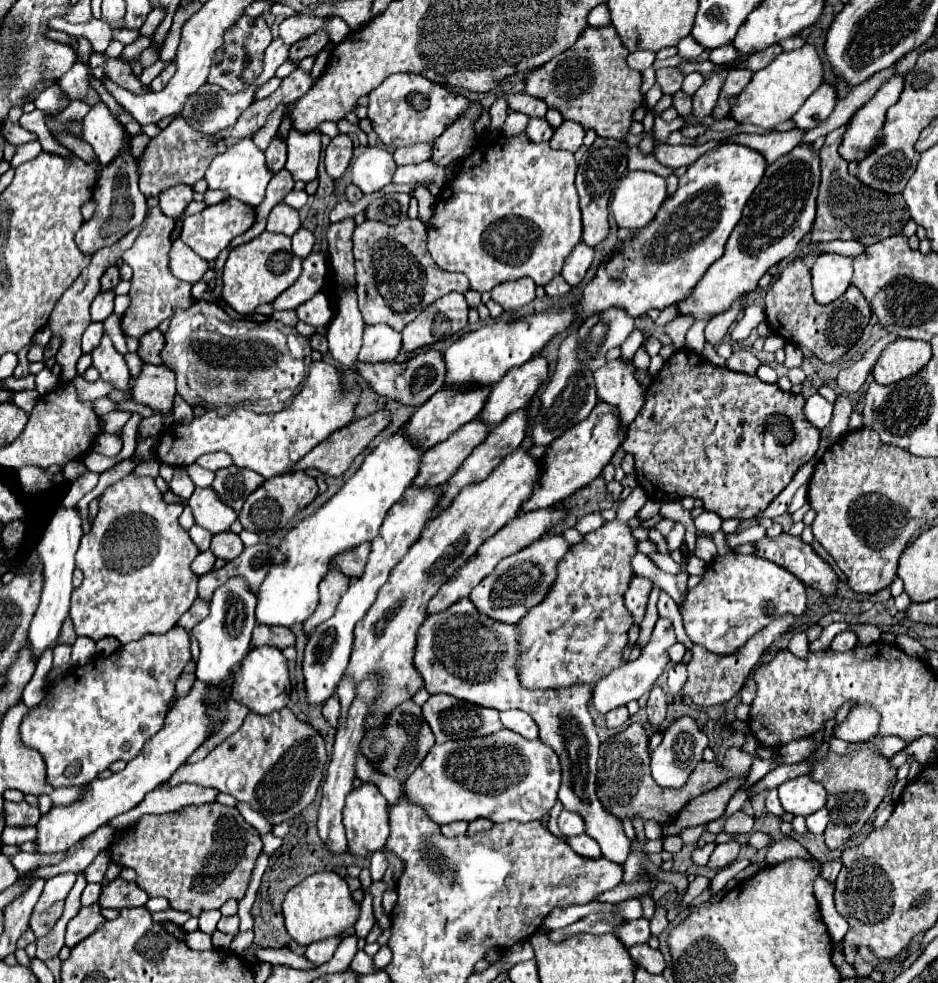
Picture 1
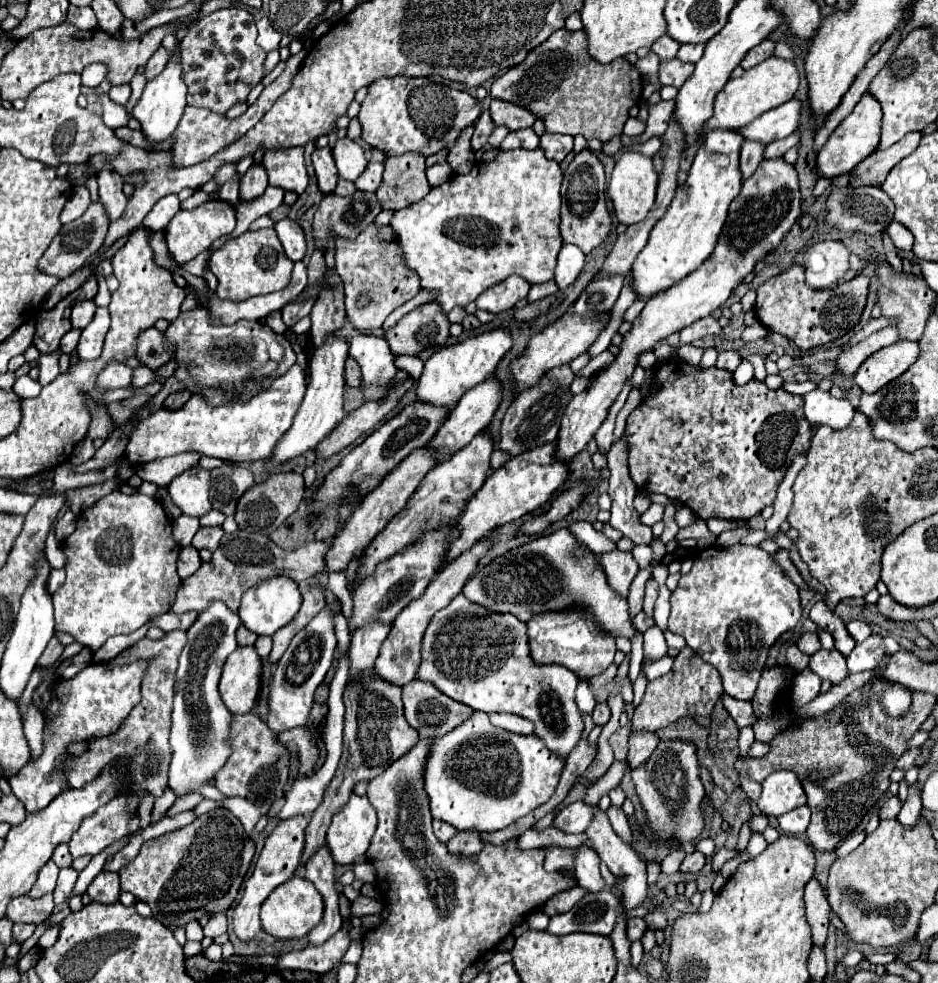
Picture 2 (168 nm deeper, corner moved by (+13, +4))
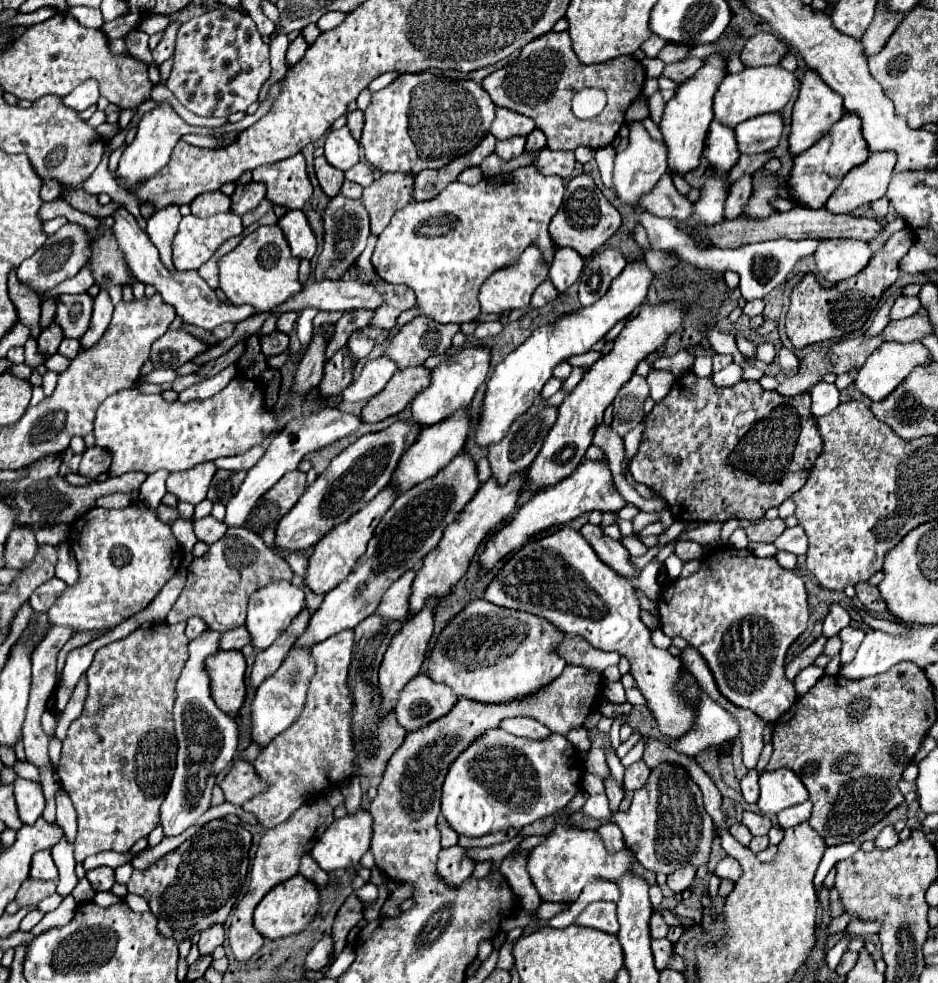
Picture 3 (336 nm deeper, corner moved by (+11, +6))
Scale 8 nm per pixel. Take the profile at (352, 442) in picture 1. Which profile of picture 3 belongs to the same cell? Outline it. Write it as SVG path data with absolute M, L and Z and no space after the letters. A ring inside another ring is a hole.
M408 367L398 369L396 375L388 381L384 391L380 395L374 395L362 409L362 423L374 425L390 415L400 413L418 391L422 391L428 385L430 369L426 367Z

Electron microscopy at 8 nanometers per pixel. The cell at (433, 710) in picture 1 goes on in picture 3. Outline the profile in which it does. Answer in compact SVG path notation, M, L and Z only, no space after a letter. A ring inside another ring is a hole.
M420 673L400 691L394 711L406 731L416 731L448 715L456 703L458 699L448 685L438 685L428 675Z

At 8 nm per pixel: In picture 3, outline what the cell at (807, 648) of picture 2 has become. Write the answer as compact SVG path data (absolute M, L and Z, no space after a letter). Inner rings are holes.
M820 635L812 645L808 645L800 655L796 655L796 657L786 665L786 677L792 681L792 679L794 679L794 677L804 669L804 667L812 665L814 659L822 653L824 645L826 645L826 637Z

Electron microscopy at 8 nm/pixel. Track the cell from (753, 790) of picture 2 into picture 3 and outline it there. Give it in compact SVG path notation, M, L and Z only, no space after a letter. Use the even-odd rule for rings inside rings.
M750 769L740 779L740 791L742 791L746 803L756 803L758 801L758 771L756 769Z

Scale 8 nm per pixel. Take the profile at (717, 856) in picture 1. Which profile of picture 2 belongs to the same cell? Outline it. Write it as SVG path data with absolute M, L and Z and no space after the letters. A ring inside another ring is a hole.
M694 851L694 853L690 853L690 855L684 857L684 861L682 861L682 865L680 865L680 873L696 875L696 873L702 871L704 863L706 863L706 857L704 857L700 851Z

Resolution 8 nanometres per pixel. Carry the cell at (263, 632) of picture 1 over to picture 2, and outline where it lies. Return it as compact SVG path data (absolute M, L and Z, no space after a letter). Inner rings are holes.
M240 625L238 627L238 633L236 633L236 641L238 641L238 645L254 645L254 641L256 641L256 633L250 633L244 625Z

